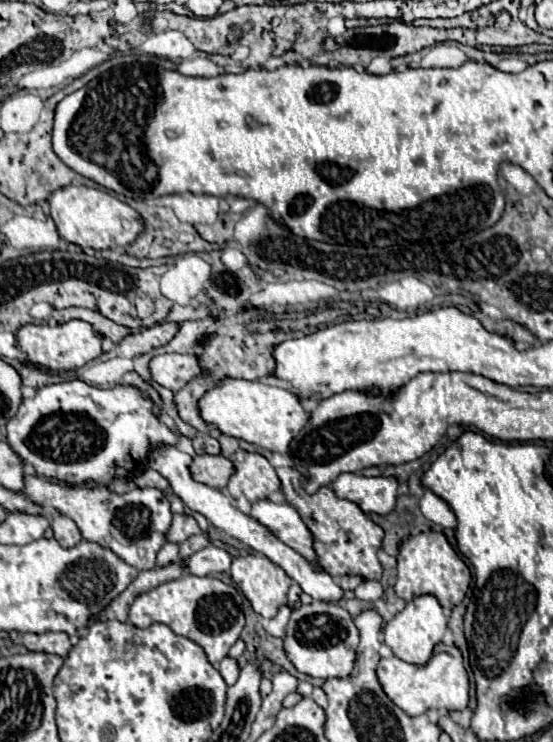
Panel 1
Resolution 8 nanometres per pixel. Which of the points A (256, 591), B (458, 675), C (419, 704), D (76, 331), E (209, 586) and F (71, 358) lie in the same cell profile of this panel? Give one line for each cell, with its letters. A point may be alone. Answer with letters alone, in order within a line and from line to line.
A
B C
D F
E

